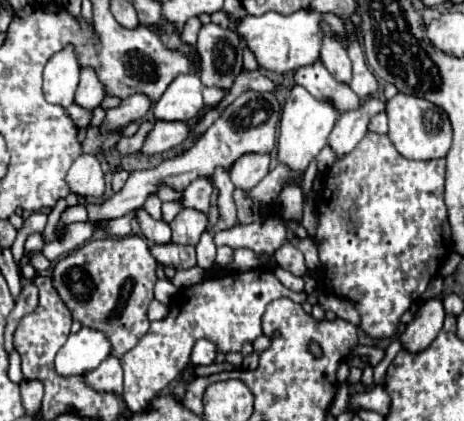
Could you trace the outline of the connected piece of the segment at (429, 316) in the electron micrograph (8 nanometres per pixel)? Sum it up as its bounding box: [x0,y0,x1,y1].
[399,298,445,352]

